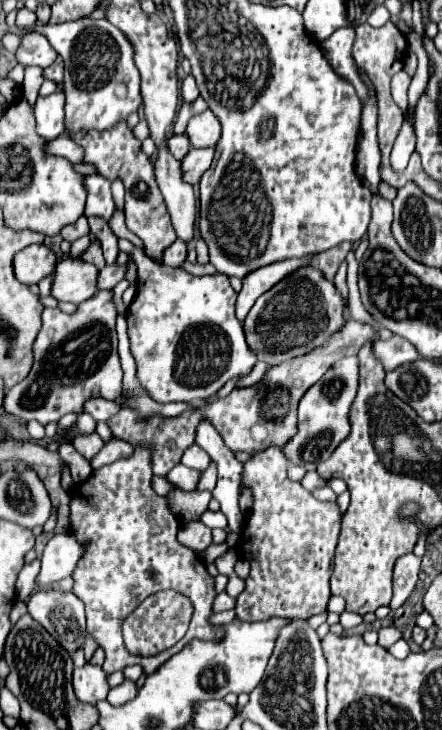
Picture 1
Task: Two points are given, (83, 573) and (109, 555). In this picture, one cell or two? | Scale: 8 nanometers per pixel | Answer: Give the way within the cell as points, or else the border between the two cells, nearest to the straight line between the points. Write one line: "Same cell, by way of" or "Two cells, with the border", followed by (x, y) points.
Same cell, by way of (97, 562)

